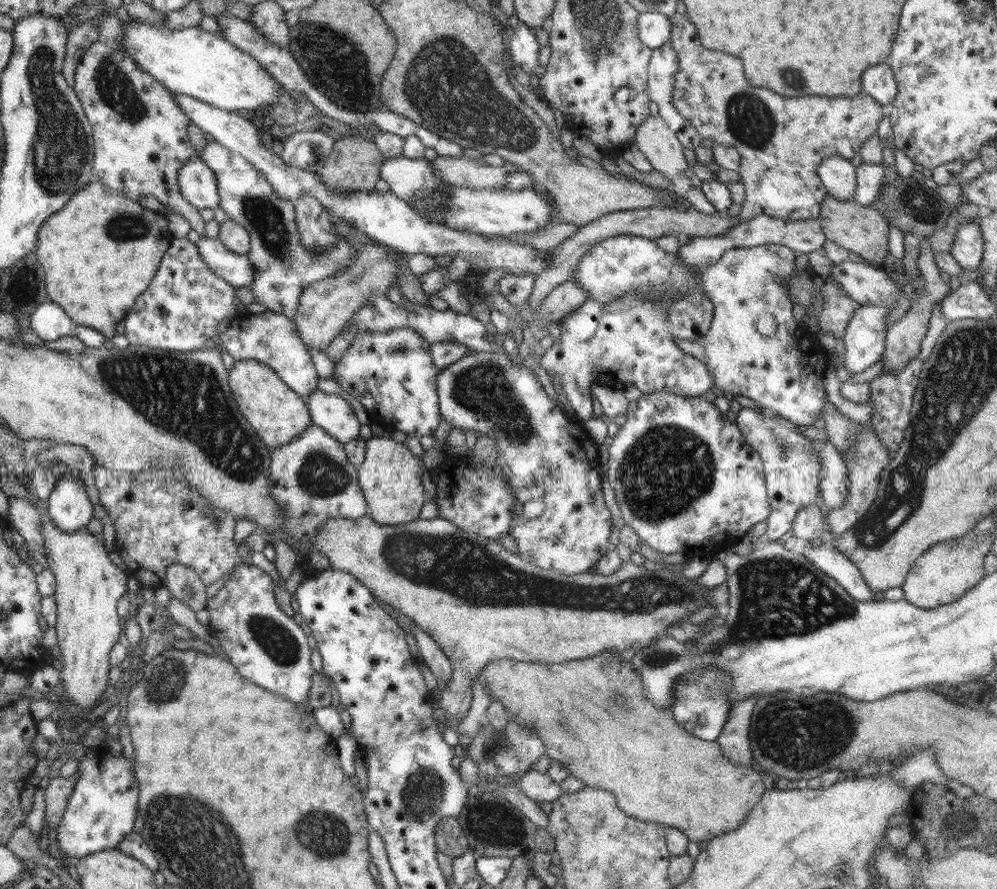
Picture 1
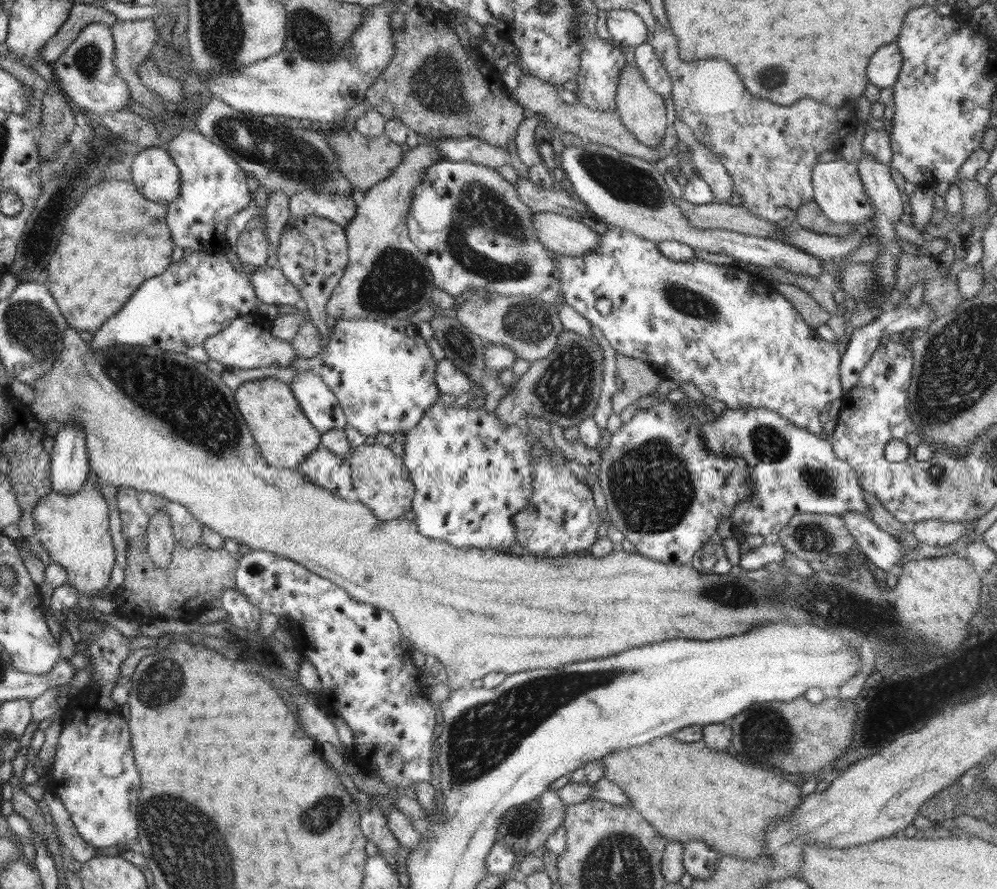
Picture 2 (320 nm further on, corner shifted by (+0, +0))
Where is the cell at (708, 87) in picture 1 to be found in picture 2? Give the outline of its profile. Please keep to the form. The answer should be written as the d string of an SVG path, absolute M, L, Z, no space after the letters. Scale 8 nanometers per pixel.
M659 21L648 42L669 74L677 119L683 120L691 128L691 137L720 157L724 168L732 177L734 189L741 194L744 208L757 217L773 222L779 228L796 226L797 210L806 201L813 200L811 174L818 164L818 156L827 150L838 151L845 135L850 134L854 130L854 122L858 122L852 110L852 102L844 102L844 106L837 107L804 98L804 102L798 100L788 106L754 98L742 86L740 76L734 72L734 68L730 68L728 62L680 60L677 38L668 26L669 23Z

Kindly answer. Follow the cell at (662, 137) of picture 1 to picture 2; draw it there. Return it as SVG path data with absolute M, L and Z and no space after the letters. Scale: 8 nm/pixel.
M626 64L619 76L616 91L615 110L621 118L622 124L635 134L635 137L646 146L653 149L662 149L660 142L664 138L668 122L664 99L651 87L643 77L643 72L638 70L636 64Z

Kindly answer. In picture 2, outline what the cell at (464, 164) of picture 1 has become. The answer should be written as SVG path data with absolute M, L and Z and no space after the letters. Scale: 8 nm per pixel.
M524 178L512 186L515 188L519 199L534 212L553 212L574 218L575 214L585 215L586 209L577 196L571 196L564 189L558 190L553 186L543 189L532 181Z

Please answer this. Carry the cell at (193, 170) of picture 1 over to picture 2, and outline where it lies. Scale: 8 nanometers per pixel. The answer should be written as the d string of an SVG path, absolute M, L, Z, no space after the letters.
M162 146L135 150L131 172L136 190L148 200L168 204L179 197L180 169Z

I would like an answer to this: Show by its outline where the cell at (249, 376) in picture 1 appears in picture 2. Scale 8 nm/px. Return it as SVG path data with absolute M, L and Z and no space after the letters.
M274 377L243 382L235 391L236 407L248 425L261 458L270 466L298 469L321 443L321 432L303 414L288 383Z

